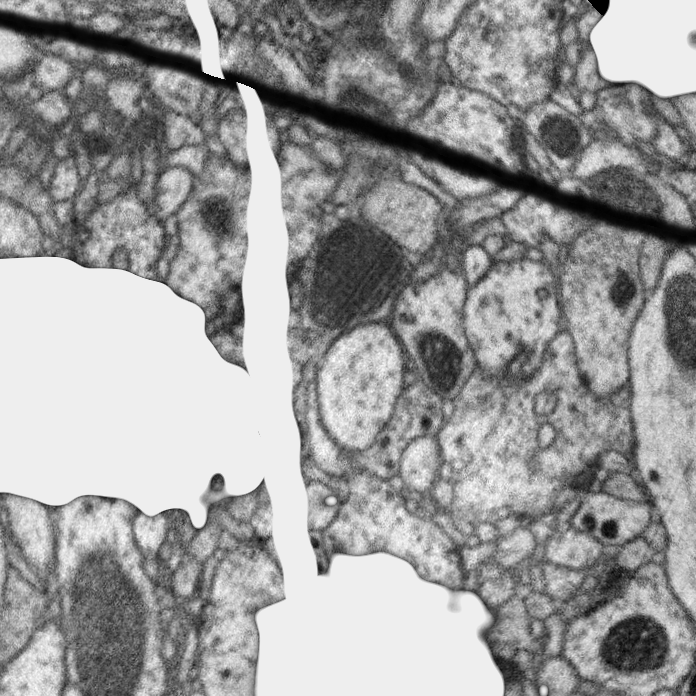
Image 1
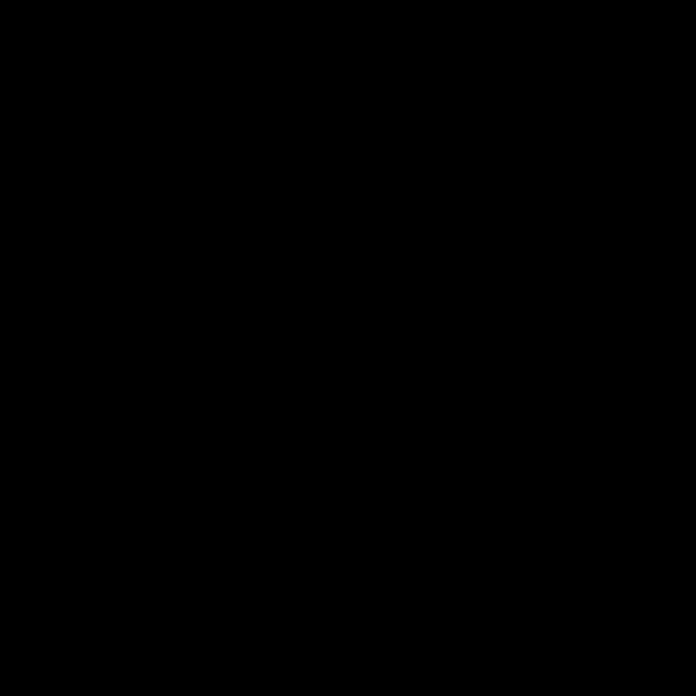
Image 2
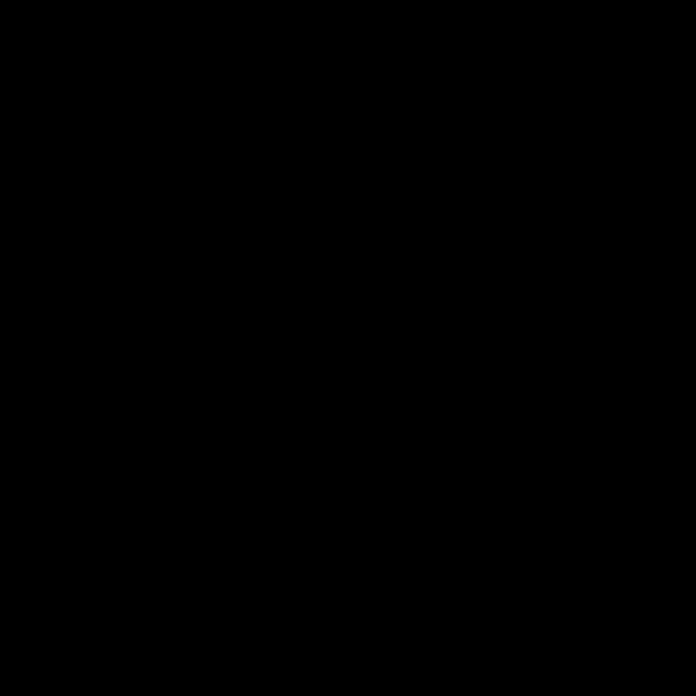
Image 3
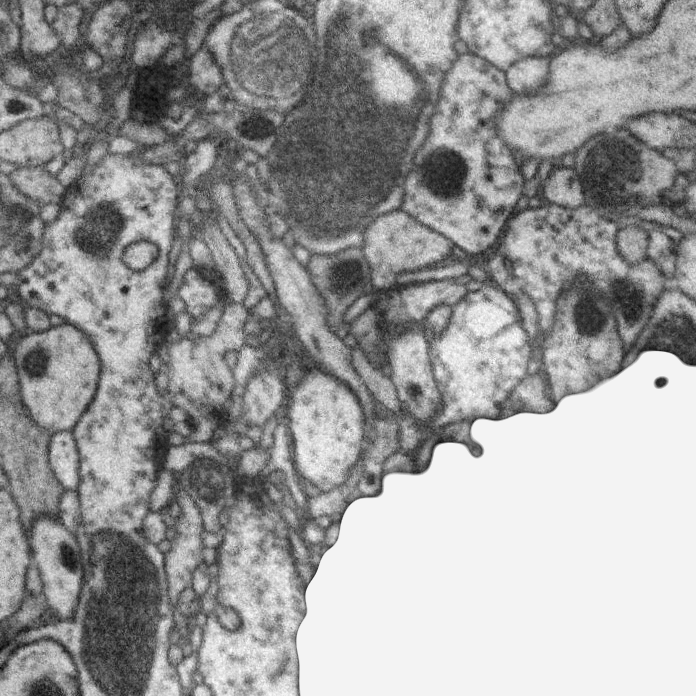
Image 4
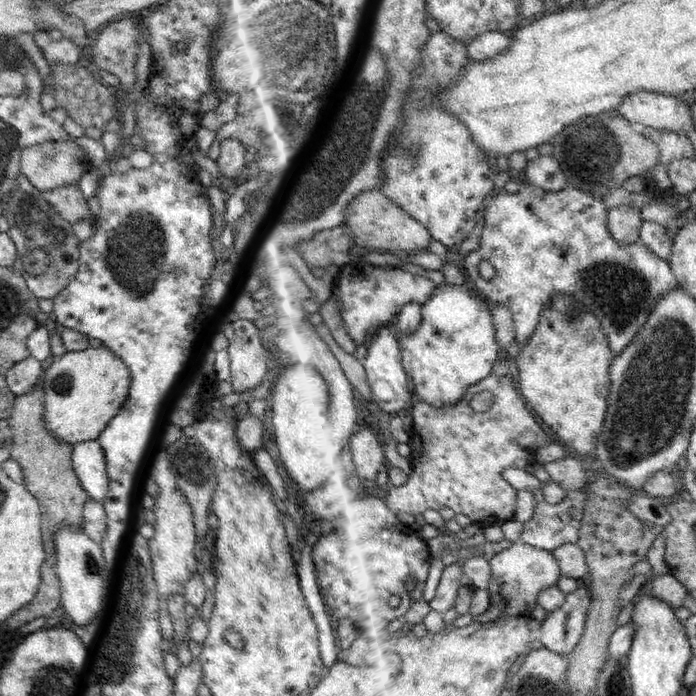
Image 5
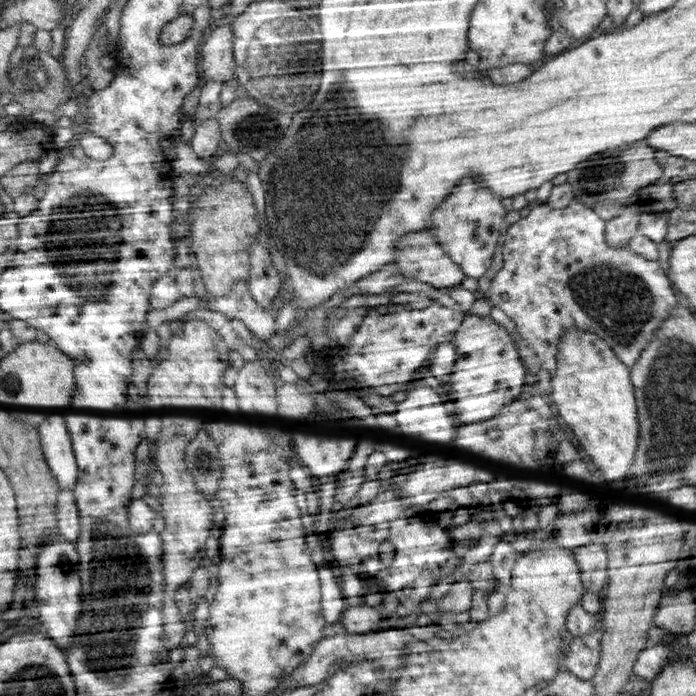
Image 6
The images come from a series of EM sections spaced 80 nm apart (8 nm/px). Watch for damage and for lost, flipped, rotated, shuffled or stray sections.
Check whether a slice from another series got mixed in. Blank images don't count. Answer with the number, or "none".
none

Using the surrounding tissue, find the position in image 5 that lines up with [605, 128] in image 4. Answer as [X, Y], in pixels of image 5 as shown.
[582, 106]

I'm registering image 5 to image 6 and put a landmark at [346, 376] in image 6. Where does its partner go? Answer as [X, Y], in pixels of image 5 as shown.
[320, 324]

